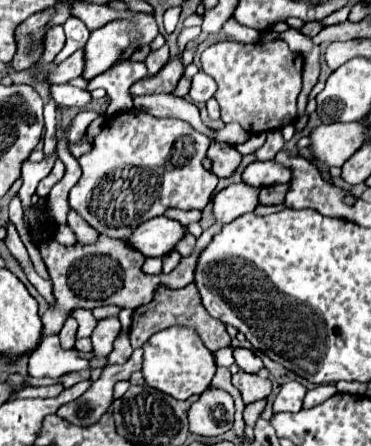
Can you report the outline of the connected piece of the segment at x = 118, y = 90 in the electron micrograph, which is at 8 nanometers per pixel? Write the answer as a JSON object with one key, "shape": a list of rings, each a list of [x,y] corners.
{"shape":[[[121,62],[121,64],[111,66],[111,70],[107,70],[107,74],[99,74],[99,78],[93,78],[86,90],[90,92],[97,88],[107,90],[111,104],[107,108],[105,117],[109,119],[123,110],[133,108],[133,100],[129,98],[129,88],[131,88],[131,84],[135,84],[137,80],[143,80],[147,76],[149,76],[149,72],[143,62]]]}

